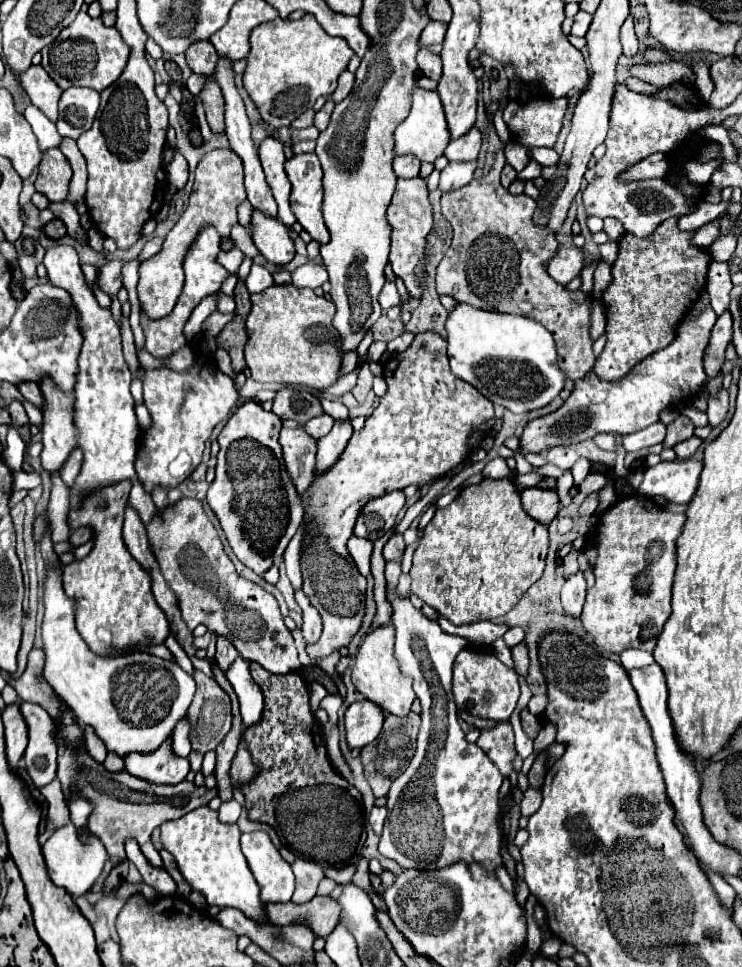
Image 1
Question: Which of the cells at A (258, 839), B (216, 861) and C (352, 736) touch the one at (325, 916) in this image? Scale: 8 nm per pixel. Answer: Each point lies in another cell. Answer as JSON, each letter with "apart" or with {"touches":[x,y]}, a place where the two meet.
{"A":{"touches":[277,902]},"B":{"touches":[266,913]},"C":"apart"}

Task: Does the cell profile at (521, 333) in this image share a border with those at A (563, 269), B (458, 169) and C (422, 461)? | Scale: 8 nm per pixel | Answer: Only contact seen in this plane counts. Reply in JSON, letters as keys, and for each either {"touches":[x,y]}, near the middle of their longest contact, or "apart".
{"A":"apart","B":"apart","C":{"touches":[461,378]}}

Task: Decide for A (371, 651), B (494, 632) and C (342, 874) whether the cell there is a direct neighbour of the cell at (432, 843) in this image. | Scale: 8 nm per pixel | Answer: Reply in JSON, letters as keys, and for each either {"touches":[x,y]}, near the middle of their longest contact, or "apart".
{"A":{"touches":[399,664]},"B":{"touches":[453,634]},"C":"apart"}

